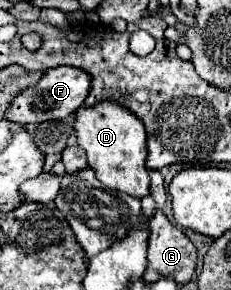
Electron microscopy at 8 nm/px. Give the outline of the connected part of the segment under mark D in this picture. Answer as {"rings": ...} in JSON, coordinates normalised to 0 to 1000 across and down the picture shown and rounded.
{"rings":[[[420,355],[420,369],[342,369],[325,390],[325,452],[342,507],[368,514],[385,576],[411,590],[420,617],[498,659],[532,659],[567,679],[619,686],[645,672],[654,624],[628,576],[636,493],[619,424],[515,355]]]}

